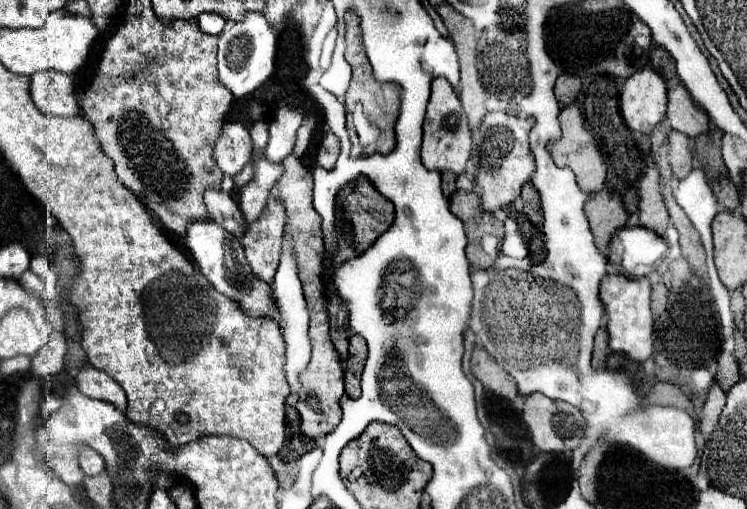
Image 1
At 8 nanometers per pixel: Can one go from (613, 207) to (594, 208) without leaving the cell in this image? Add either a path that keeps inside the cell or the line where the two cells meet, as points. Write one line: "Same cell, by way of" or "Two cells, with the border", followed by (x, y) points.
Same cell, by way of (603, 209)

